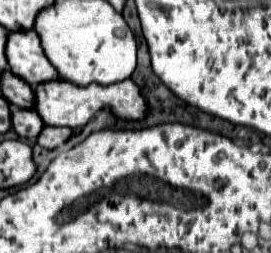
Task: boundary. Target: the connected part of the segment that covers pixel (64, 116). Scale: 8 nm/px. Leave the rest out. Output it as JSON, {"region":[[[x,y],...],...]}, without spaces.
{"region":[[[124,79],[114,85],[96,85],[90,83],[86,87],[74,85],[70,81],[50,81],[36,87],[36,111],[44,119],[46,125],[52,127],[80,127],[90,121],[94,113],[108,107],[114,117],[122,121],[142,121],[148,113],[148,105],[140,93],[140,87],[132,79]]]}

